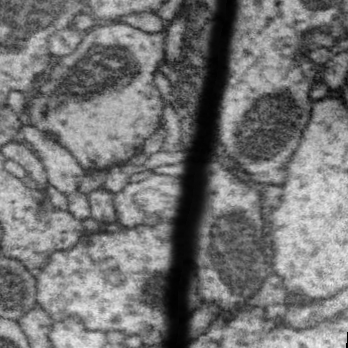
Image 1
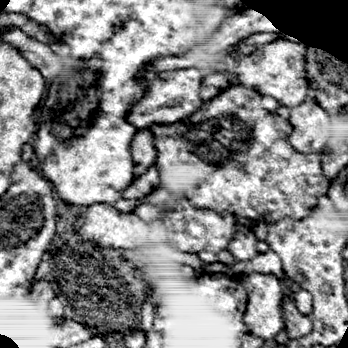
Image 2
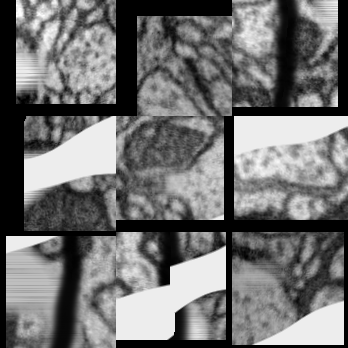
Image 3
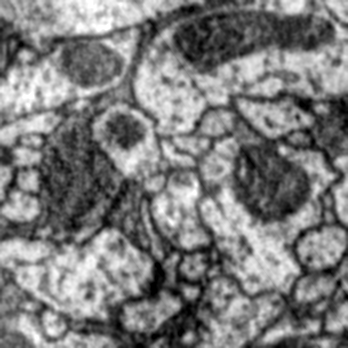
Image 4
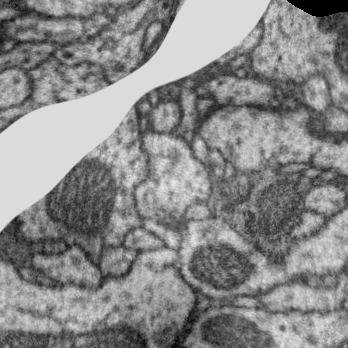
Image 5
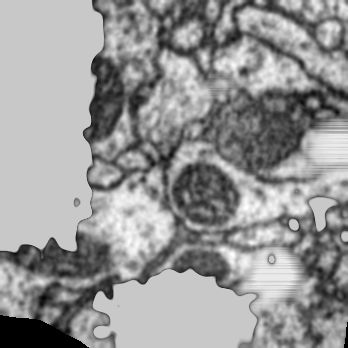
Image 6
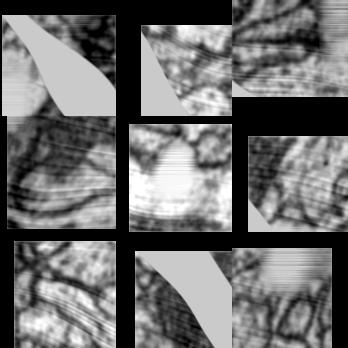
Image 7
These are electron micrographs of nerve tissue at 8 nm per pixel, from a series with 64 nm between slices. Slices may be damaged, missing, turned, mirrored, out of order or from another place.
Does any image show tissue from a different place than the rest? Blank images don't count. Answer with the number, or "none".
3

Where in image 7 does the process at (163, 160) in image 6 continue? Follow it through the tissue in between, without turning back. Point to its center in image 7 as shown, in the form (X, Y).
(291, 213)

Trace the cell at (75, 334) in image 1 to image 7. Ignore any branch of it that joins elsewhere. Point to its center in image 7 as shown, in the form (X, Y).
(208, 108)

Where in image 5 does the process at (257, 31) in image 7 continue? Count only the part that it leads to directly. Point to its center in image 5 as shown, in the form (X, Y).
(298, 296)

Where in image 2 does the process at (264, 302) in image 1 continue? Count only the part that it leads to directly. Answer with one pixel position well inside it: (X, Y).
(38, 56)

